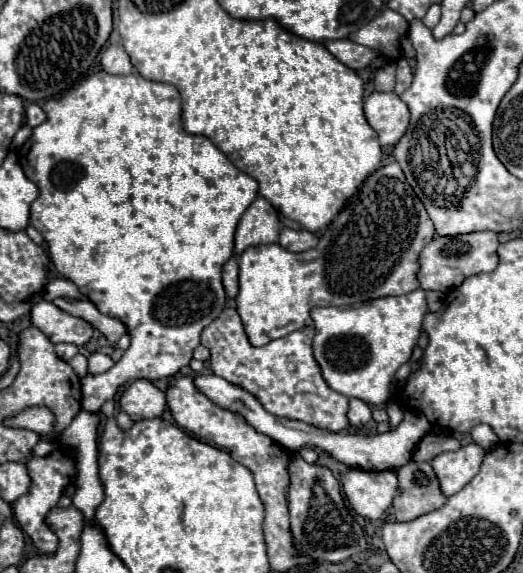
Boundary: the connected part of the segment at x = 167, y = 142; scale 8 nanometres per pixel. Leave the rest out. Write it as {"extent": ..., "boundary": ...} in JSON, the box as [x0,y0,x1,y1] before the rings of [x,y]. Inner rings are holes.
{"extent":[19,72,257,412],"boundary":[[[97,72],[89,76],[87,80],[83,80],[75,90],[71,90],[61,100],[45,102],[43,110],[47,112],[47,120],[41,126],[33,128],[33,136],[19,150],[19,164],[25,176],[31,182],[35,182],[39,188],[39,198],[31,204],[31,226],[43,234],[49,246],[49,256],[57,272],[63,278],[69,278],[79,288],[79,292],[85,294],[99,308],[99,312],[121,320],[127,326],[131,336],[131,346],[125,350],[123,358],[111,370],[97,376],[87,374],[81,380],[81,392],[83,392],[81,406],[89,412],[99,412],[105,400],[111,400],[119,388],[131,384],[133,380],[139,380],[139,378],[159,380],[165,376],[173,376],[191,362],[193,350],[199,346],[203,328],[207,328],[225,308],[227,296],[221,282],[221,270],[223,270],[223,264],[233,256],[233,236],[235,236],[237,222],[243,216],[243,212],[249,208],[249,204],[257,198],[257,180],[245,172],[239,172],[207,136],[195,136],[185,132],[183,120],[181,120],[181,96],[173,84],[153,82],[143,78],[137,72],[127,76]]]}

